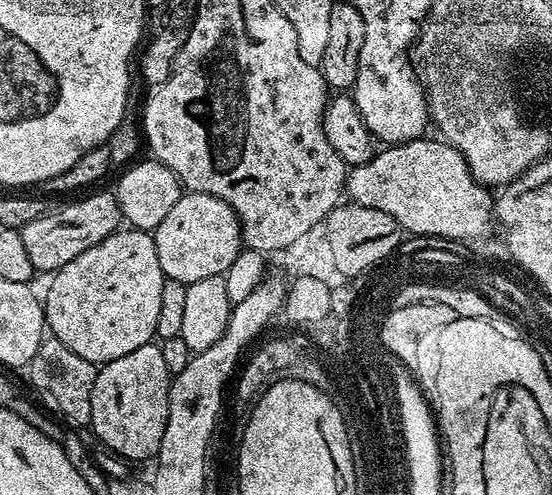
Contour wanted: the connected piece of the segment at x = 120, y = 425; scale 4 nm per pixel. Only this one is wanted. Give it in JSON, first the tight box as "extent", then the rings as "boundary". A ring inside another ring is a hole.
{"extent":[89,342,169,462],"boundary":[[[152,342],[141,346],[137,350],[133,350],[129,354],[125,354],[125,358],[117,358],[113,362],[102,365],[96,371],[95,381],[93,382],[93,398],[91,399],[91,423],[89,425],[90,431],[95,431],[95,436],[100,445],[104,448],[110,449],[118,457],[122,457],[127,462],[133,462],[133,460],[143,460],[146,456],[154,457],[159,450],[159,443],[163,437],[163,431],[167,425],[167,389],[169,387],[169,373],[165,366],[165,358],[161,358],[161,350],[159,344]]]}

